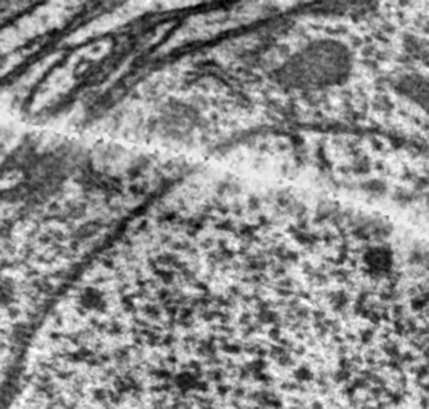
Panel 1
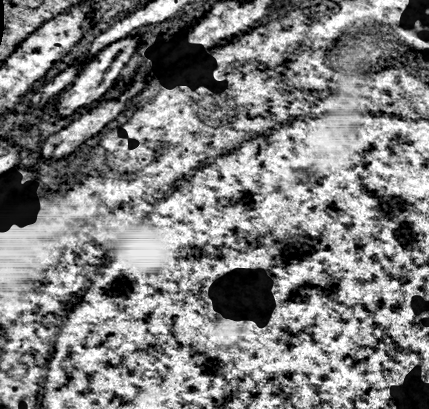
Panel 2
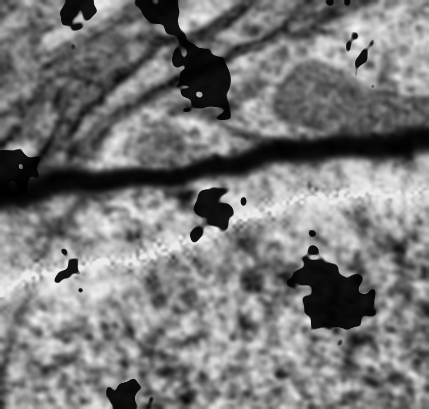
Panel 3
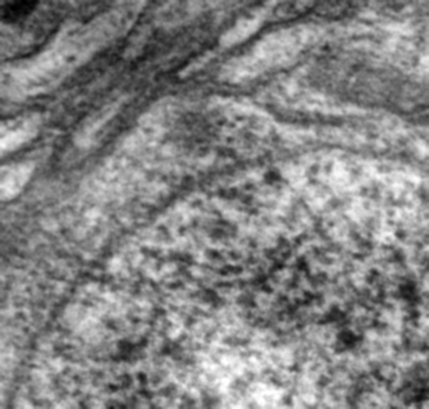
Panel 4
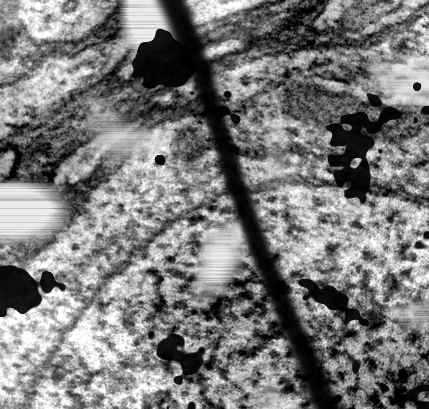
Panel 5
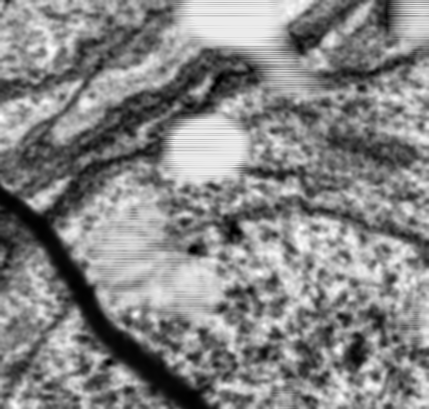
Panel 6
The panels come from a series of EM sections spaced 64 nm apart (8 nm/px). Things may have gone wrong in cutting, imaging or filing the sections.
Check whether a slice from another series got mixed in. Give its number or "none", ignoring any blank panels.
none

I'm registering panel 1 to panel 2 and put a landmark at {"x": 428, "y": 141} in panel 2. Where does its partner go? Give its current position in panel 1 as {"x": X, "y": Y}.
{"x": 388, "y": 163}

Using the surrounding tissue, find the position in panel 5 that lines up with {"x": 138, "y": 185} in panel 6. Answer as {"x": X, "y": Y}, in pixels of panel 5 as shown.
{"x": 184, "y": 147}

